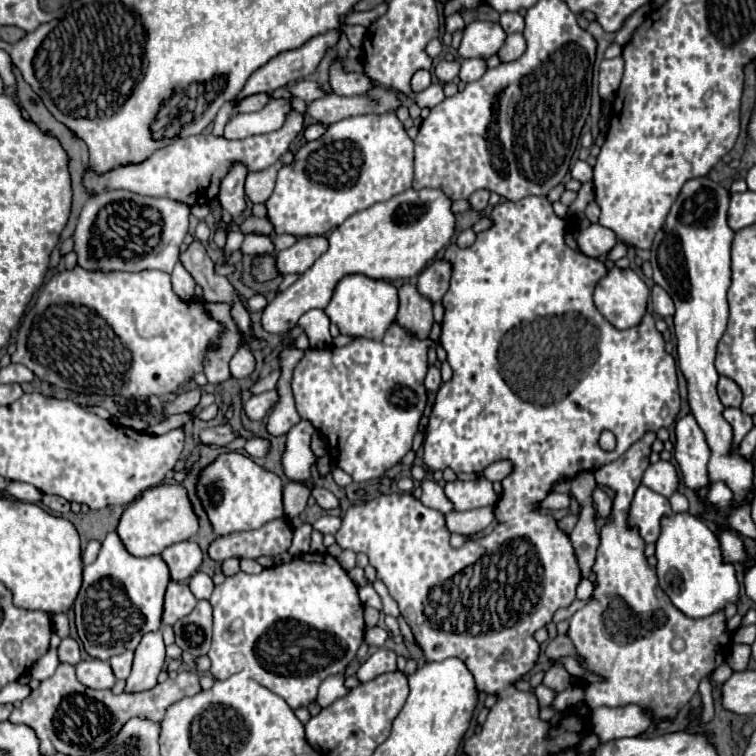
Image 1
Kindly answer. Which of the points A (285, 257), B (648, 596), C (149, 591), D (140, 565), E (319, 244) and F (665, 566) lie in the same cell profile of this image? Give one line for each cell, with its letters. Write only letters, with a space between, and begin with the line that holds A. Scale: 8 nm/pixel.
A E
B
C D
F

